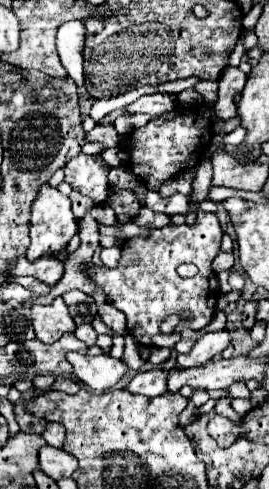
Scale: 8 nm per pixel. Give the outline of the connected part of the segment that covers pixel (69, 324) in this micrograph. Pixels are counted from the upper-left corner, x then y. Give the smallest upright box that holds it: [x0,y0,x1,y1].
[30,298,76,344]

